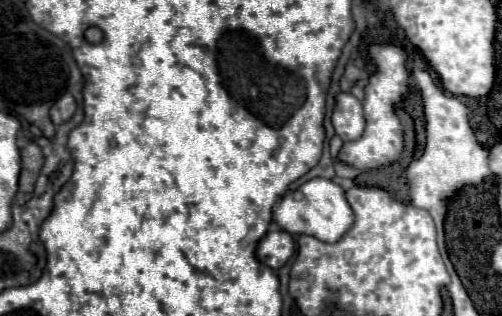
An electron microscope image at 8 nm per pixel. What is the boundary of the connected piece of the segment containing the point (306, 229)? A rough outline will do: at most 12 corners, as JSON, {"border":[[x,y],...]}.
{"border":[[313,178],[273,208],[289,234],[337,242],[353,224],[345,192]]}

